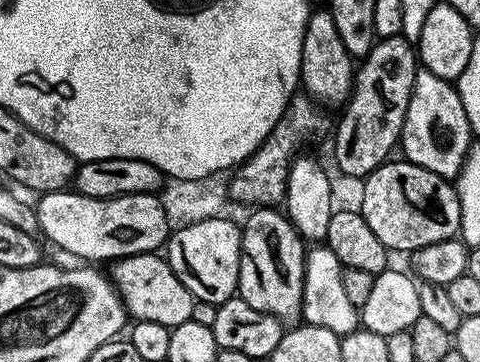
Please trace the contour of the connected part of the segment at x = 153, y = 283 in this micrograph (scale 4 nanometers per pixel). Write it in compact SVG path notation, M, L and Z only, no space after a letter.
M143 252L141 256L121 256L111 268L110 280L133 321L158 322L174 329L190 320L194 298L163 255Z

